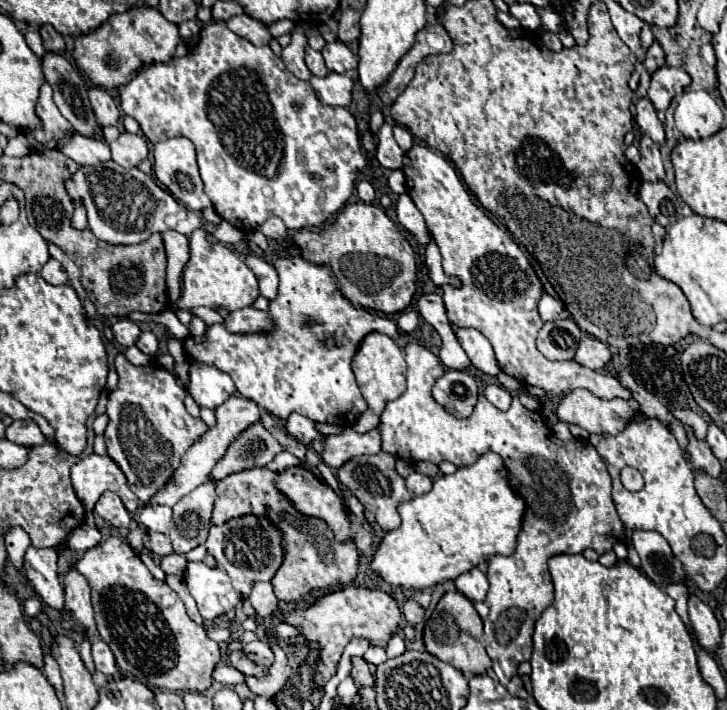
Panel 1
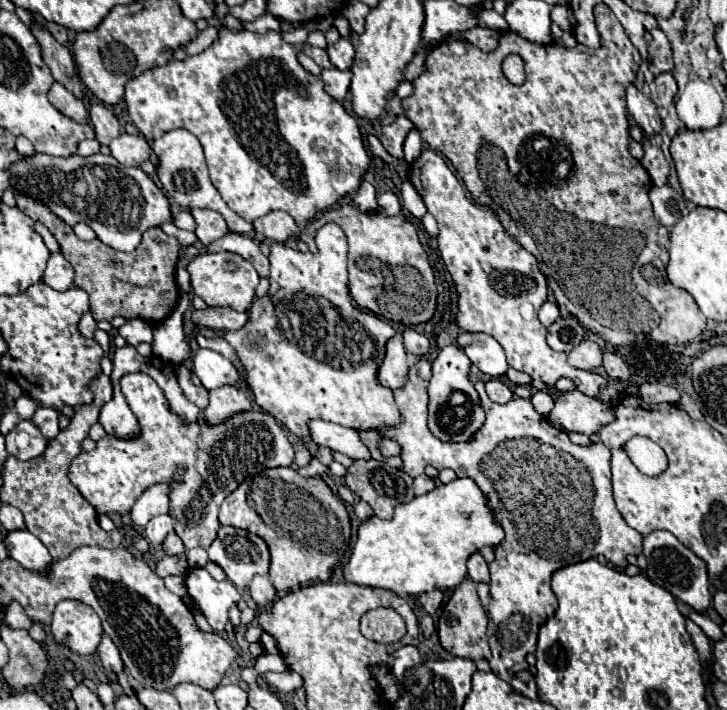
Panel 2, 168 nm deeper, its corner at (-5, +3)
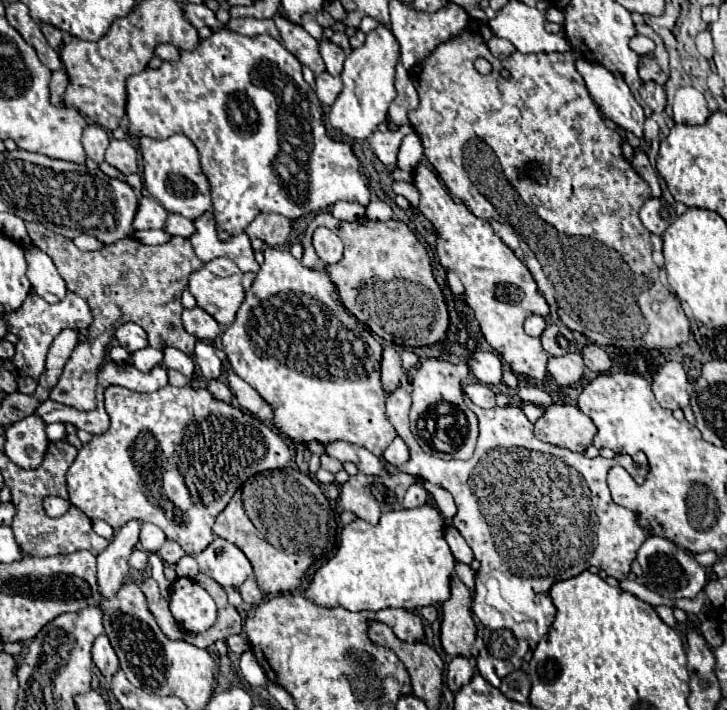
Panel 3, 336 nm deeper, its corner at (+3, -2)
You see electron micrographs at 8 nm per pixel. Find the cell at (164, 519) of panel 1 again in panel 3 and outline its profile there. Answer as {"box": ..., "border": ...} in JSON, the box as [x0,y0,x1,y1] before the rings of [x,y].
{"box":[140,523,166,553],"border":[[[144,523],[140,529],[140,545],[150,551],[150,553],[158,553],[160,547],[164,545],[166,535],[160,531],[160,527],[152,525],[152,523]]]}

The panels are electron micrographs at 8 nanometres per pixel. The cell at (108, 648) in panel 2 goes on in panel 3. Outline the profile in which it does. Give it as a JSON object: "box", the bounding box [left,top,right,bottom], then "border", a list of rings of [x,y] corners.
{"box":[92,635,118,677],"border":[[[100,635],[92,647],[92,659],[104,677],[112,677],[118,671],[118,657],[106,635]]]}

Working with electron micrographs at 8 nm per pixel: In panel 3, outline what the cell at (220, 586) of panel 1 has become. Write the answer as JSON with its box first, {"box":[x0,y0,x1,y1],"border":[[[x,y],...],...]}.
{"box":[170,577,216,633],"border":[[[180,577],[172,585],[170,613],[188,633],[204,633],[216,623],[214,599],[192,579]]]}

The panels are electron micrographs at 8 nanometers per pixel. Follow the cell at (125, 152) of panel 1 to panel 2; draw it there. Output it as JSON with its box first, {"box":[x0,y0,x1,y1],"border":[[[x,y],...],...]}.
{"box":[110,132,150,166],"border":[[[122,132],[118,138],[110,142],[112,156],[124,166],[140,166],[144,160],[150,158],[150,144],[142,134],[132,136]]]}

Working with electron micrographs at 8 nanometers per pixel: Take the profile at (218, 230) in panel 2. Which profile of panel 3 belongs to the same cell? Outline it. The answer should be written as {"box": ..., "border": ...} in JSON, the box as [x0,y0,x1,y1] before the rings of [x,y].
{"box":[164,215,192,237],"border":[[[168,215],[164,231],[170,235],[180,235],[180,237],[188,237],[192,235],[192,221],[184,219],[182,215]]]}

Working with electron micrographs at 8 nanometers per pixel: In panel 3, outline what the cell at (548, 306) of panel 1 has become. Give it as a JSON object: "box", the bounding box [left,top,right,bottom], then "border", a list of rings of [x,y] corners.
{"box":[524,315,546,337],"border":[[[532,315],[532,317],[528,317],[526,323],[524,323],[524,331],[526,331],[526,335],[530,335],[530,337],[540,337],[542,331],[544,331],[544,327],[546,327],[546,321],[544,321],[544,317],[540,317],[540,315]]]}

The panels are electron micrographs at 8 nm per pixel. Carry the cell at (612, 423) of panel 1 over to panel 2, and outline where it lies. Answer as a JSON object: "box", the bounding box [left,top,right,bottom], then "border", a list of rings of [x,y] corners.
{"box":[548,390,616,434],"border":[[[580,390],[564,392],[558,396],[552,412],[548,414],[548,422],[552,422],[558,430],[576,430],[582,434],[596,434],[602,426],[616,420],[614,406],[610,402],[600,402],[598,398],[590,398]]]}

